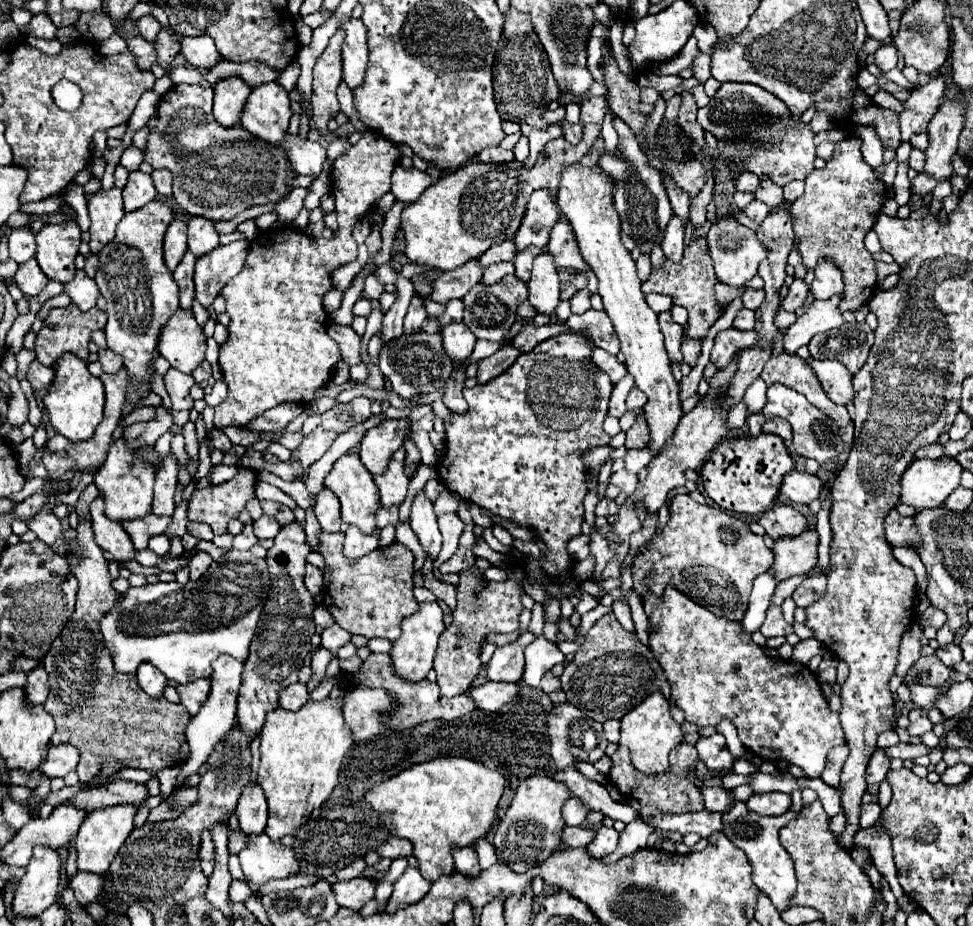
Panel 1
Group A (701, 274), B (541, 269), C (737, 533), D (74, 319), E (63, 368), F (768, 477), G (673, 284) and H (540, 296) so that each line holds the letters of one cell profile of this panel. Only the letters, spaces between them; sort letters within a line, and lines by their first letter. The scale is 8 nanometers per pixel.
A G
B H
C
D
E
F

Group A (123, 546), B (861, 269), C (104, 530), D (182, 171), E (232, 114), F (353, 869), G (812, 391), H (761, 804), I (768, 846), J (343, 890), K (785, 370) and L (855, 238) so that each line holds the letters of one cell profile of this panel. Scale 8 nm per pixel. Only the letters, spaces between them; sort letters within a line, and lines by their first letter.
A C
B L
D
E
F
G K
H
I
J

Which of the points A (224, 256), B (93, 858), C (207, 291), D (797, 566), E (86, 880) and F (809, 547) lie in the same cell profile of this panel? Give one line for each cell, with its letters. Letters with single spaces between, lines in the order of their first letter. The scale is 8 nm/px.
A C
B
D F
E

